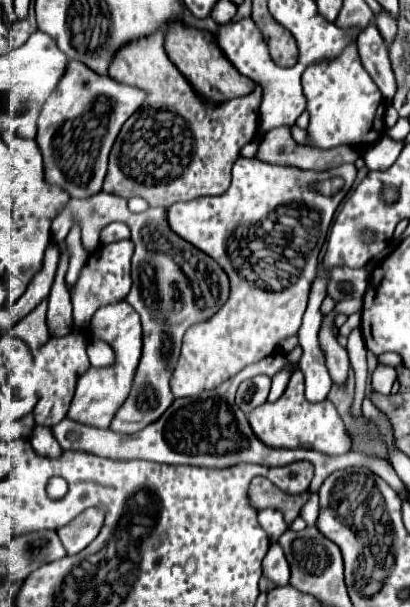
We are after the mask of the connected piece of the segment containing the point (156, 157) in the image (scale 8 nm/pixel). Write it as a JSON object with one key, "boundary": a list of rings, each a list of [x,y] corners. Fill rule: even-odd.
{"boundary":[[[154,31],[144,39],[136,39],[134,43],[120,47],[120,51],[116,51],[116,57],[108,67],[108,75],[120,83],[144,89],[148,97],[144,105],[124,123],[112,147],[110,165],[104,179],[104,191],[120,195],[124,199],[142,197],[148,201],[150,207],[168,207],[176,201],[188,201],[200,195],[220,195],[228,189],[232,163],[240,157],[240,149],[256,139],[260,129],[258,125],[258,109],[262,99],[260,85],[254,85],[254,89],[248,95],[224,103],[210,103],[202,99],[196,93],[196,89],[184,79],[184,75],[180,75],[178,67],[168,59],[164,51],[162,31]],[[162,157],[166,157],[168,163],[162,163],[160,161]]]}

